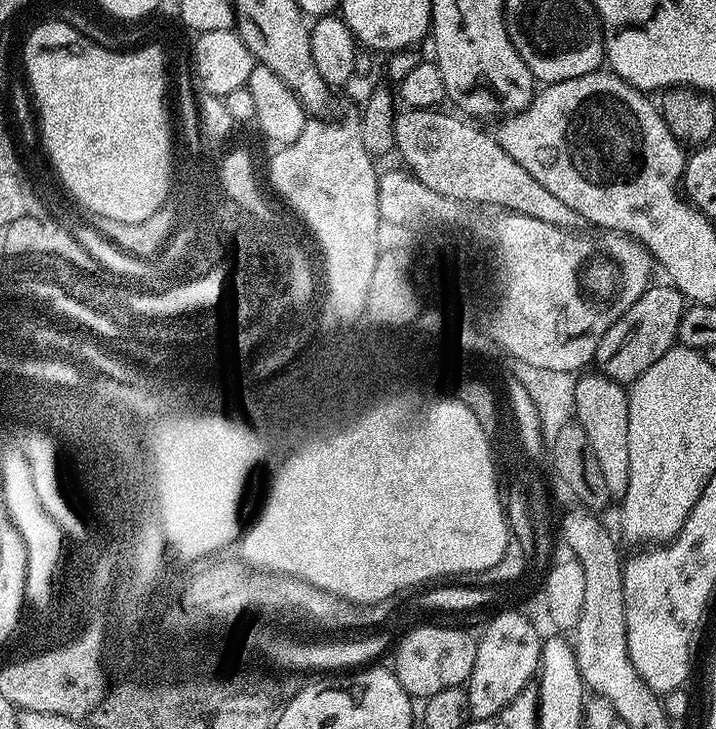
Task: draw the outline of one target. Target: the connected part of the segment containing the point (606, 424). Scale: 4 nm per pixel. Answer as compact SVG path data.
M593 374L593 376L581 375L576 382L576 404L575 404L575 419L582 426L582 430L586 430L586 438L590 438L590 446L594 450L594 458L598 458L598 466L602 469L602 478L606 478L606 490L609 497L622 498L626 494L626 486L630 486L630 442L626 439L628 433L628 394L625 385L612 380L609 376L601 376Z

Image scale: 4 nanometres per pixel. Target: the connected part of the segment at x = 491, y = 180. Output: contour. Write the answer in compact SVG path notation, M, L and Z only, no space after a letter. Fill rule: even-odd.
M409 108L401 111L401 116L399 113L394 119L395 151L400 152L401 158L404 159L403 167L417 176L423 184L430 186L430 190L457 202L469 200L472 204L493 204L493 209L538 218L538 222L550 222L550 226L569 230L580 230L585 227L586 221L580 217L578 210L570 210L566 202L554 198L554 194L550 194L550 190L546 190L542 182L537 182L527 170L522 170L522 166L518 166L518 162L514 162L514 158L510 158L510 154L502 150L502 146L489 131L483 132L476 125L479 123L455 111L444 111L435 108Z

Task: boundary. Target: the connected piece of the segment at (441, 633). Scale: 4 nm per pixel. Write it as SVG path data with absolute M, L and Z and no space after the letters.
M420 624L412 628L400 640L396 648L394 671L398 682L413 698L427 698L438 694L438 690L450 690L467 685L470 670L474 670L476 640L459 626L452 626L449 632L437 624Z

